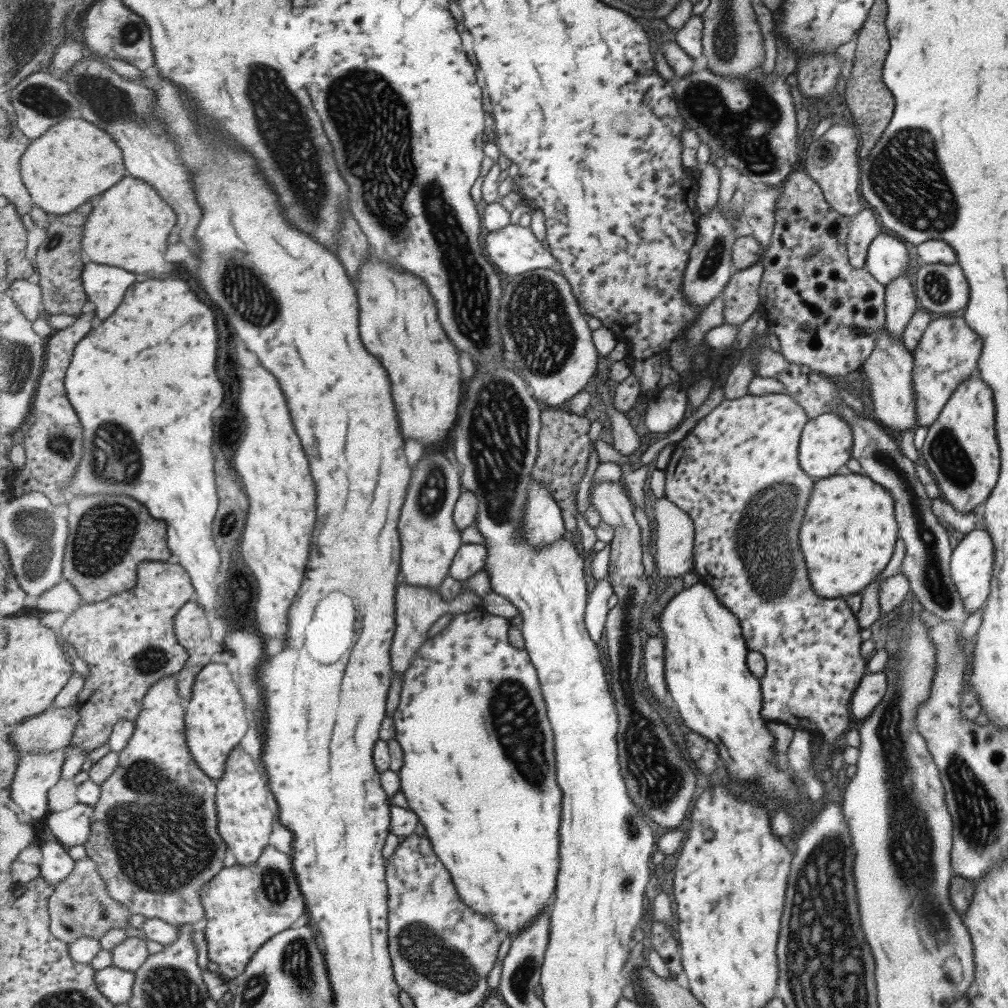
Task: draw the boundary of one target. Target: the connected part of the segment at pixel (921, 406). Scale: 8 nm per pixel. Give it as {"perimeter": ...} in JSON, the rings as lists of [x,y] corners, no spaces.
{"perimeter":[[[931,317],[911,354],[913,357],[913,366],[910,379],[914,395],[914,411],[917,427],[929,426],[939,416],[942,406],[947,402],[951,394],[953,394],[957,386],[959,386],[959,383],[963,382],[972,373],[976,373],[977,359],[979,358],[981,349],[982,342],[980,338],[972,328],[966,325],[963,317]]]}

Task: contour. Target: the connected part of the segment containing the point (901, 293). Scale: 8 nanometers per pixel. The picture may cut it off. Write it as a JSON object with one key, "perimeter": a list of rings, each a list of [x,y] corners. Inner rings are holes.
{"perimeter":[[[907,275],[895,277],[884,286],[884,329],[892,337],[901,339],[907,321],[918,307]]]}

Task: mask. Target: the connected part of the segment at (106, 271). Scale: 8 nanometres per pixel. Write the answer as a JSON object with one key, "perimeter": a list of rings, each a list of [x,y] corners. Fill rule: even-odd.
{"perimeter":[[[87,261],[82,278],[88,298],[97,306],[101,320],[107,320],[119,308],[127,288],[138,280],[135,273],[123,267],[93,261]]]}

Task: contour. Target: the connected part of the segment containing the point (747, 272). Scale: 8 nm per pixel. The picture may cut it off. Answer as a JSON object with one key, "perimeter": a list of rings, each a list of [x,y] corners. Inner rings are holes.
{"perimeter":[[[761,261],[737,271],[722,292],[724,324],[742,326],[759,310],[758,286],[762,275]]]}

